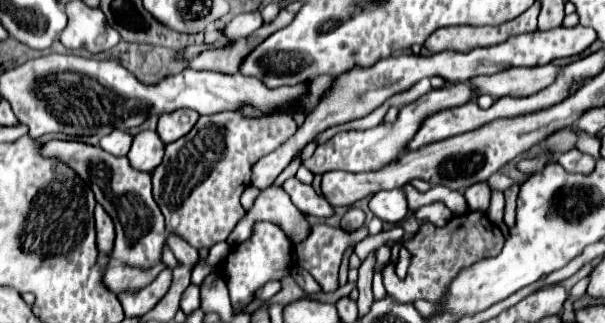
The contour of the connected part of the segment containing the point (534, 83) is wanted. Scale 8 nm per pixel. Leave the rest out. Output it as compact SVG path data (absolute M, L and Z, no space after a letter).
M542 65L542 67L520 67L506 69L504 73L496 73L492 77L476 77L470 81L474 89L480 89L480 95L488 93L492 97L530 97L538 91L546 89L560 75L562 65Z

